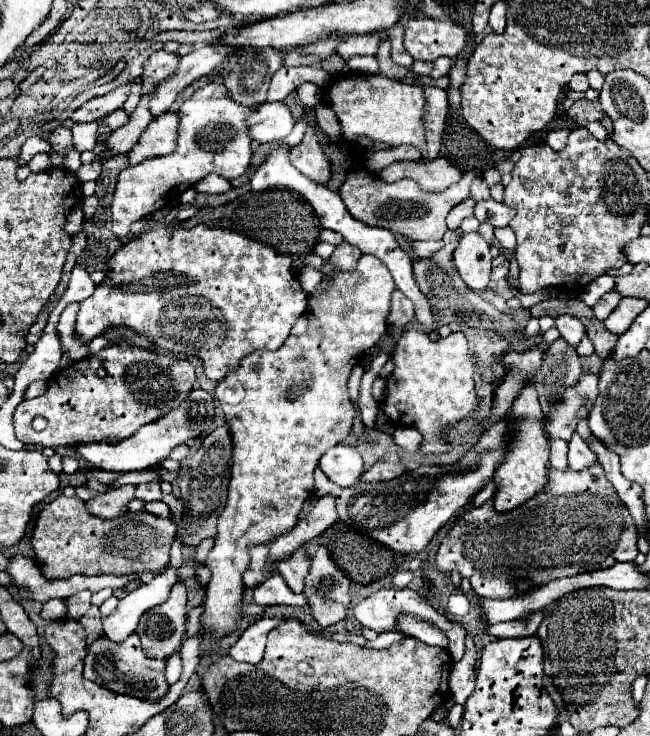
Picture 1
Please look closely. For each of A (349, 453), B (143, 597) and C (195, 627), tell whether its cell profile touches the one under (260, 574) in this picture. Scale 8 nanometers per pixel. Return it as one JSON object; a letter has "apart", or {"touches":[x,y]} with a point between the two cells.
{"A":"apart","B":"apart","C":"apart"}

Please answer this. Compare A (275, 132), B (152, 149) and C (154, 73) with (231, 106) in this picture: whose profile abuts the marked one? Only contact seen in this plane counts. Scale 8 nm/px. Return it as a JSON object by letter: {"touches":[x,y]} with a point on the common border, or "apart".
{"A":{"touches":[247,125]},"B":{"touches":[163,154]},"C":"apart"}

